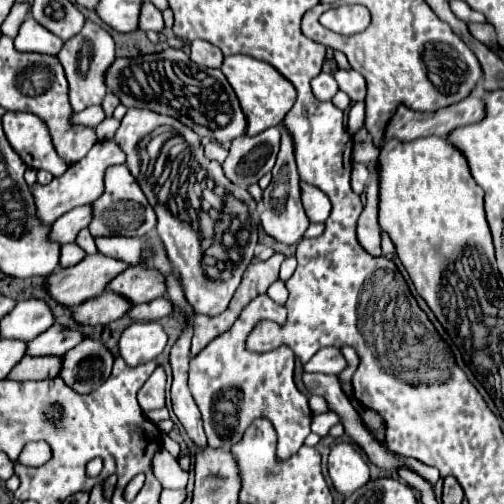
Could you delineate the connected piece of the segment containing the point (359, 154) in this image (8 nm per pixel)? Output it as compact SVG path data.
M372 141L368 143L354 143L354 153L352 153L352 161L354 163L370 163L378 159L378 151L372 145Z

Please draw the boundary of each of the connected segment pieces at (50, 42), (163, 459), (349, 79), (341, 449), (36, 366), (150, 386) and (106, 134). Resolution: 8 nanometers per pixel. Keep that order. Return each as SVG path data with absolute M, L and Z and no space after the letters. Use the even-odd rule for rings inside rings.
M26 17L26 21L18 31L18 37L14 39L14 47L18 51L56 55L62 49L62 39L52 35L48 29L40 27L32 17Z
M162 447L152 459L154 475L164 489L184 489L188 483L188 473L180 469L178 461Z
M336 69L334 71L334 79L338 83L338 87L356 103L356 101L364 101L366 97L366 81L364 77L354 71L354 69Z
M340 441L330 449L328 473L336 491L342 495L354 493L370 479L368 463L362 453L356 451L356 443L352 441Z
M24 357L8 377L16 381L52 379L60 373L62 361L62 357Z
M156 367L156 371L150 375L150 379L140 389L138 403L144 413L166 407L166 373L162 367Z
M114 117L104 119L104 121L96 127L96 135L98 135L98 139L100 139L100 141L104 141L104 139L112 139L114 133L116 133L116 129L118 129L118 125L120 125L120 121L114 119Z

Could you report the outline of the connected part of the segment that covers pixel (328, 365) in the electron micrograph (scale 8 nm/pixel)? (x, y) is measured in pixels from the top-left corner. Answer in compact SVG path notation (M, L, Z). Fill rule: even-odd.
M322 347L306 365L304 371L316 371L316 373L342 373L348 367L346 359L342 357L338 347Z

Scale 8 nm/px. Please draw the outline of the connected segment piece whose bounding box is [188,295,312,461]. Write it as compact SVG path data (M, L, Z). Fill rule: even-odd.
M260 295L240 313L228 333L222 333L206 349L190 359L190 391L204 419L208 447L224 447L238 443L256 417L266 417L274 423L277 433L277 457L290 459L310 435L312 411L308 395L302 395L294 383L294 353L288 347L278 347L268 353L252 353L246 349L246 337L262 319L284 323L286 309L274 303L268 295Z

